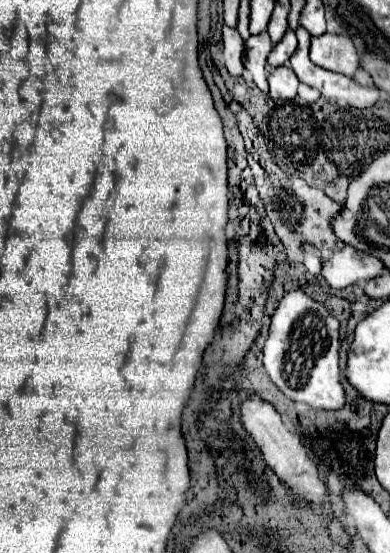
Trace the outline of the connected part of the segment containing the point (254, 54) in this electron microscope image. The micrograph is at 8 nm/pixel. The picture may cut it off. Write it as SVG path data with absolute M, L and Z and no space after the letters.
M258 33L258 35L252 35L248 41L246 41L246 53L244 53L244 67L248 69L248 73L252 75L254 83L264 91L268 93L268 73L266 73L266 59L268 59L268 53L272 51L272 41L268 37L268 33Z

